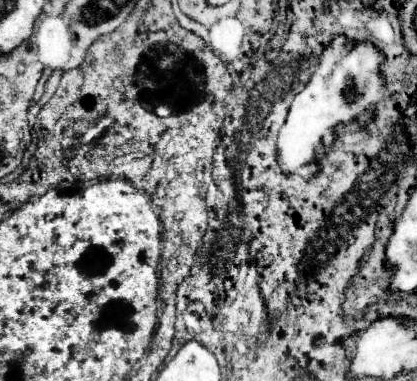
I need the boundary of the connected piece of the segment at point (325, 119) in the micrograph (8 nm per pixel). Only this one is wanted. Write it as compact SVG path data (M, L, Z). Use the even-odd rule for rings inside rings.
M344 36L332 38L330 46L322 52L320 64L316 74L310 78L306 88L296 94L286 124L282 126L278 134L278 164L284 172L294 172L304 176L306 180L316 174L314 158L322 156L322 138L330 134L332 128L336 128L342 122L350 122L356 118L362 110L374 108L384 92L382 76L378 74L378 66L384 62L384 54L374 48L372 44L364 42L354 50ZM352 84L358 90L358 96L354 102L348 102L344 98L344 88Z

